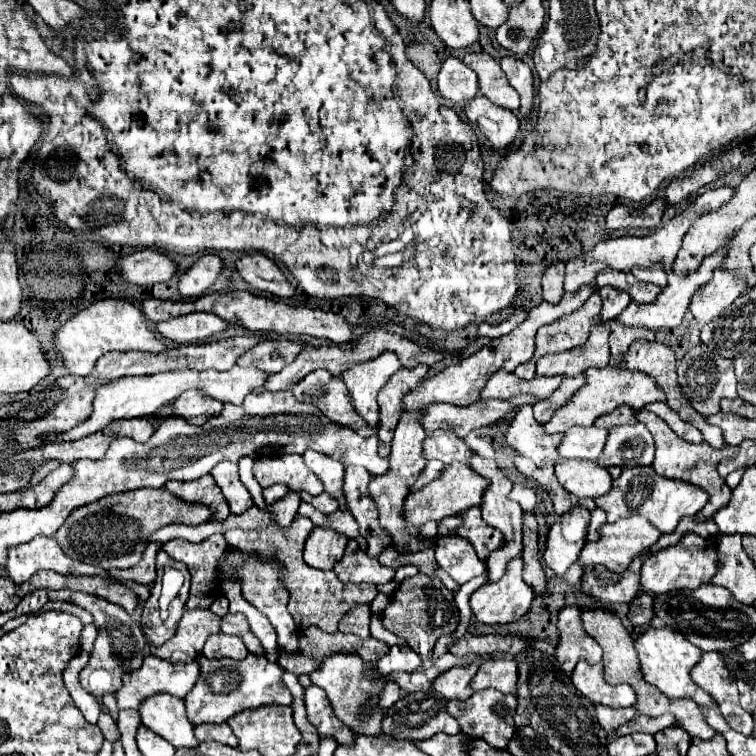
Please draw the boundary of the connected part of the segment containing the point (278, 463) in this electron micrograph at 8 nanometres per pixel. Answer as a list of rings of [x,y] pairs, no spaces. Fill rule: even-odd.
[[[300,455],[262,457],[260,461],[254,461],[254,477],[262,487],[286,483],[292,491],[306,489],[314,495],[324,491],[322,481],[304,465]]]

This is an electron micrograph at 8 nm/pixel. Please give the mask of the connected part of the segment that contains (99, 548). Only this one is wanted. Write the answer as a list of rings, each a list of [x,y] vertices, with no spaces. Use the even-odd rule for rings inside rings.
[[[148,487],[148,489],[114,493],[90,505],[74,509],[68,521],[62,525],[62,529],[56,531],[56,541],[60,541],[64,553],[68,553],[68,557],[72,559],[94,563],[104,569],[130,569],[142,559],[148,547],[148,537],[156,529],[172,523],[200,525],[210,519],[212,511],[206,505],[186,503],[184,499],[172,495],[166,487],[160,489]]]

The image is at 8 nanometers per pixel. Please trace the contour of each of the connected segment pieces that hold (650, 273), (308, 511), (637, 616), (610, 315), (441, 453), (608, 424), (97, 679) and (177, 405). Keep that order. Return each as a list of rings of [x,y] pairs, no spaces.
[[[656,263],[648,269],[642,269],[642,267],[632,267],[630,273],[638,279],[638,281],[644,281],[644,283],[654,283],[658,287],[666,287],[668,281],[666,281],[666,269],[662,263]]]
[[[300,503],[300,509],[298,509],[298,515],[302,517],[308,517],[316,527],[332,527],[336,529],[338,533],[350,537],[350,539],[356,539],[358,541],[358,525],[356,525],[356,519],[352,517],[350,511],[334,511],[330,515],[326,513],[320,513],[318,509],[314,509],[312,505],[308,503]]]
[[[638,595],[632,605],[630,605],[630,613],[628,613],[628,619],[634,623],[634,625],[648,625],[654,617],[654,597],[652,595]]]
[[[602,287],[600,291],[600,297],[602,297],[602,311],[600,311],[600,319],[602,321],[608,321],[608,319],[616,319],[630,303],[630,297],[628,293],[620,291],[620,289],[608,289],[608,287]]]
[[[440,429],[424,441],[424,457],[428,461],[440,459],[446,465],[450,465],[452,461],[468,463],[468,459],[472,457],[472,449],[454,433]]]
[[[618,407],[614,409],[612,413],[606,413],[602,417],[596,419],[596,427],[604,427],[604,429],[612,429],[612,427],[618,427],[618,425],[634,425],[638,419],[636,419],[636,409],[632,407]]]
[[[62,589],[62,591],[48,591],[48,597],[52,601],[60,599],[60,601],[70,601],[70,603],[76,603],[80,607],[84,607],[88,613],[92,613],[94,617],[94,625],[98,627],[100,635],[94,643],[94,651],[90,655],[90,663],[82,669],[80,673],[80,683],[82,687],[92,693],[94,697],[102,697],[106,693],[116,693],[120,687],[122,687],[122,677],[124,673],[132,669],[140,669],[142,661],[144,661],[144,647],[146,647],[146,637],[140,629],[138,623],[132,621],[132,617],[120,607],[120,605],[114,605],[114,603],[108,603],[96,595],[90,595],[90,593],[82,593],[82,591],[68,591],[68,589]]]
[[[188,391],[174,401],[174,415],[188,417],[188,421],[198,425],[200,421],[206,421],[208,417],[214,417],[216,413],[220,413],[222,407],[224,403],[204,395],[202,391]]]

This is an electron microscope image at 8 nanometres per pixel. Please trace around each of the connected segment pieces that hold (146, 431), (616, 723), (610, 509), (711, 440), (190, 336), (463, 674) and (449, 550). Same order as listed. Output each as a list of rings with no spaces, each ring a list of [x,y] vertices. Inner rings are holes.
[[[138,417],[138,419],[118,419],[118,429],[120,429],[120,437],[128,435],[128,437],[136,439],[138,443],[146,441],[154,433],[152,423],[148,419],[144,419],[144,417]]]
[[[596,705],[596,717],[600,727],[606,733],[616,731],[618,727],[622,727],[624,723],[628,723],[632,717],[636,715],[636,709],[608,709],[604,705]]]
[[[634,467],[634,469],[622,469],[622,475],[612,481],[610,493],[594,501],[596,507],[606,511],[608,523],[618,521],[620,517],[640,515],[646,517],[656,529],[660,529],[660,533],[674,533],[680,519],[688,515],[696,515],[702,509],[702,505],[708,501],[708,495],[696,485],[688,485],[676,479],[664,479],[656,475],[652,467]]]
[[[636,341],[636,343],[630,347],[630,351],[624,355],[624,359],[626,359],[626,367],[628,367],[630,371],[642,371],[644,375],[648,375],[648,377],[652,377],[652,379],[656,381],[656,385],[666,393],[666,403],[668,403],[672,409],[676,409],[676,411],[680,413],[680,417],[682,417],[686,423],[694,425],[694,427],[704,435],[704,441],[706,441],[708,445],[712,445],[712,447],[716,447],[716,449],[726,447],[722,429],[716,427],[716,425],[706,423],[706,419],[704,419],[702,415],[698,415],[698,413],[694,411],[694,407],[690,405],[690,401],[682,395],[682,391],[680,391],[680,387],[678,387],[678,381],[676,381],[676,355],[674,355],[674,349],[668,349],[668,345],[658,343],[658,341],[652,341],[652,343],[650,343],[650,341]]]
[[[192,313],[156,323],[156,331],[174,343],[200,343],[226,327],[228,323],[212,313]]]
[[[464,665],[464,667],[452,667],[450,671],[442,673],[436,683],[434,683],[434,691],[444,695],[446,699],[468,699],[474,689],[470,687],[472,677],[476,675],[478,665]]]
[[[460,535],[436,539],[436,563],[460,585],[486,573],[484,561],[476,557],[474,547]]]

